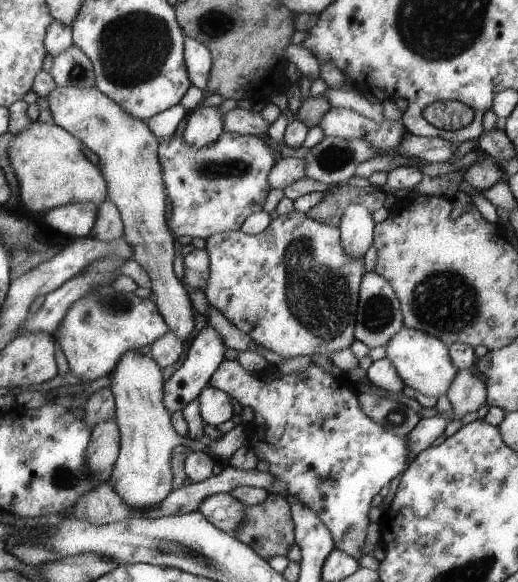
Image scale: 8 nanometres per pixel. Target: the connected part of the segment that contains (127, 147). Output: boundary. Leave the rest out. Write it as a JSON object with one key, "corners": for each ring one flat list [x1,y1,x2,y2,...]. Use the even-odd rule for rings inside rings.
{"corners":[[57,86,47,96,54,124,75,135,99,158,97,165,107,179,107,199,121,212,124,240,132,246,132,260,151,278,153,301,167,321,167,327,187,348,195,329,194,308,183,282,174,276,174,240,166,228,166,190,160,160,156,156,158,137,143,120,134,118,103,91,76,86]]}

